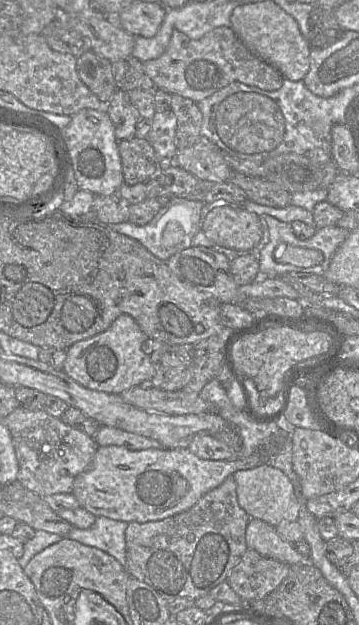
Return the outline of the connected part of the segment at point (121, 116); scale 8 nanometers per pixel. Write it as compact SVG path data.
M116 89L110 101L105 105L114 127L118 141L132 138L136 124L141 118L138 109L130 102L127 92Z

